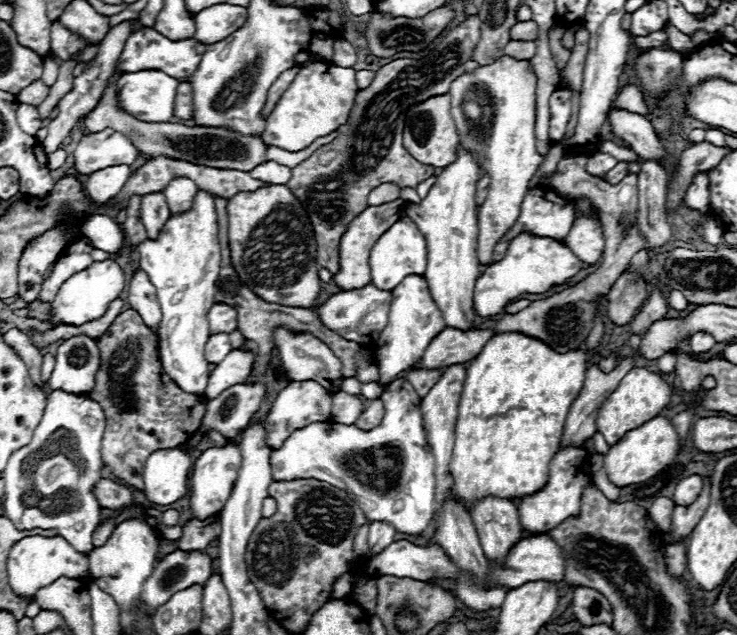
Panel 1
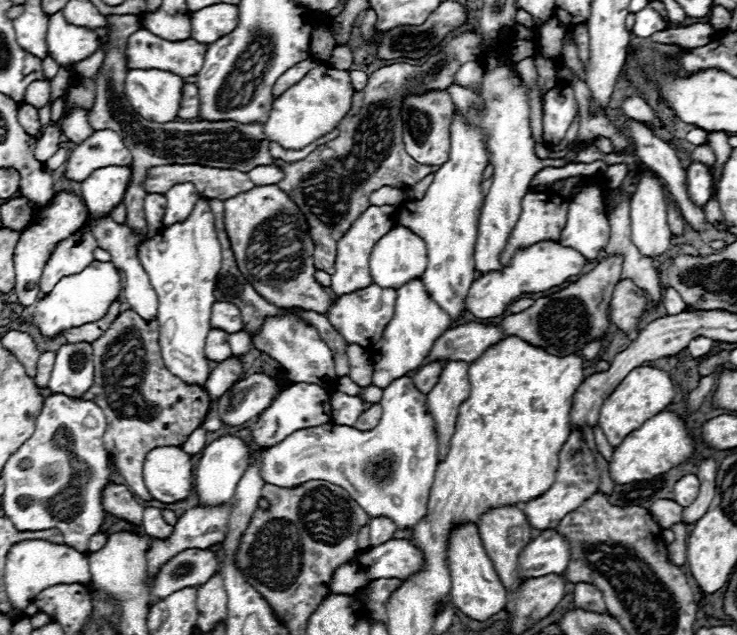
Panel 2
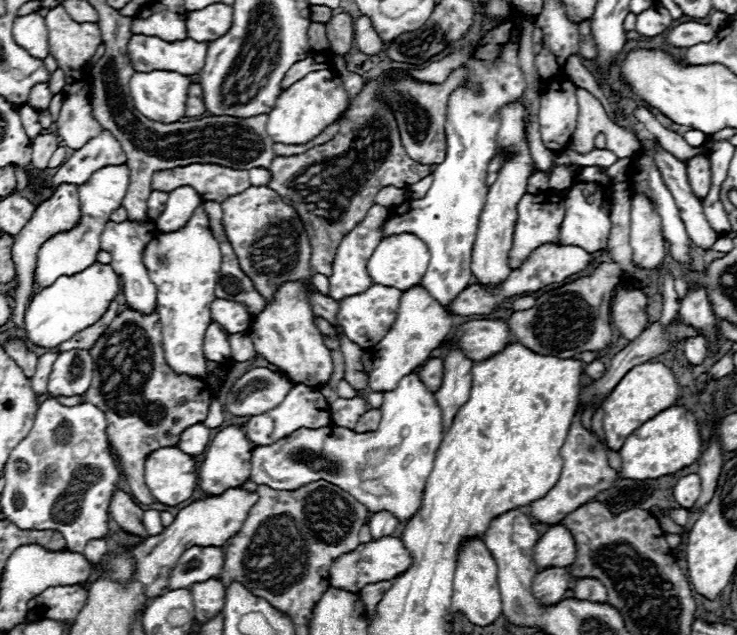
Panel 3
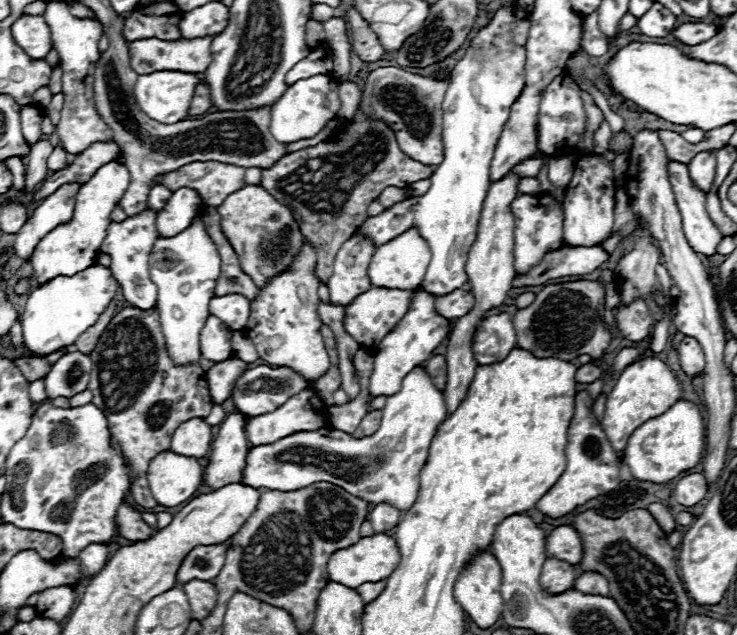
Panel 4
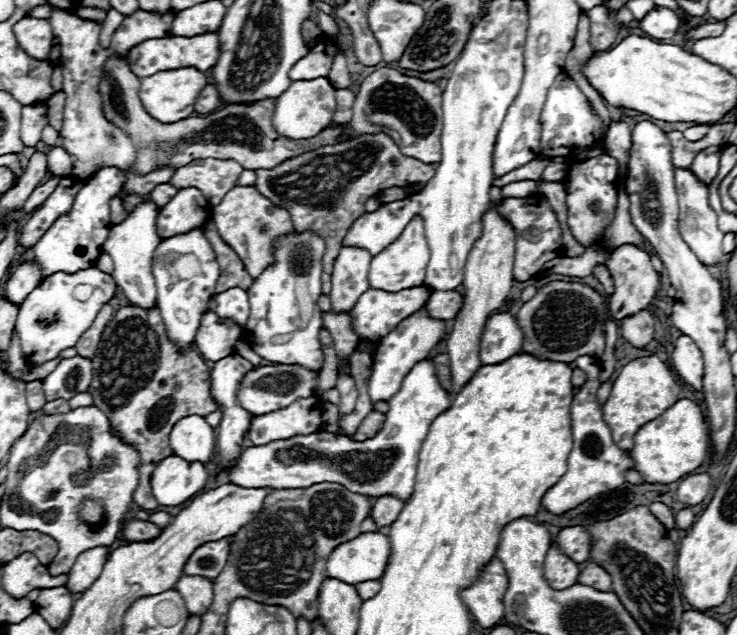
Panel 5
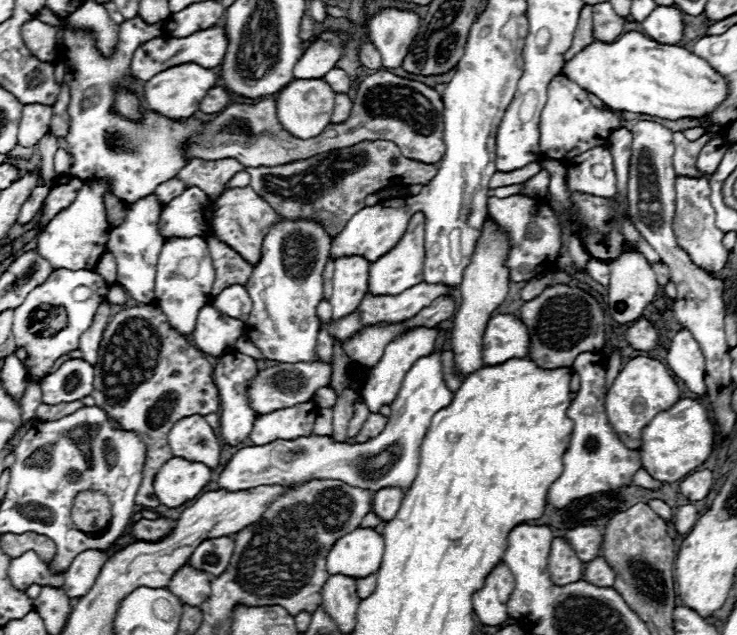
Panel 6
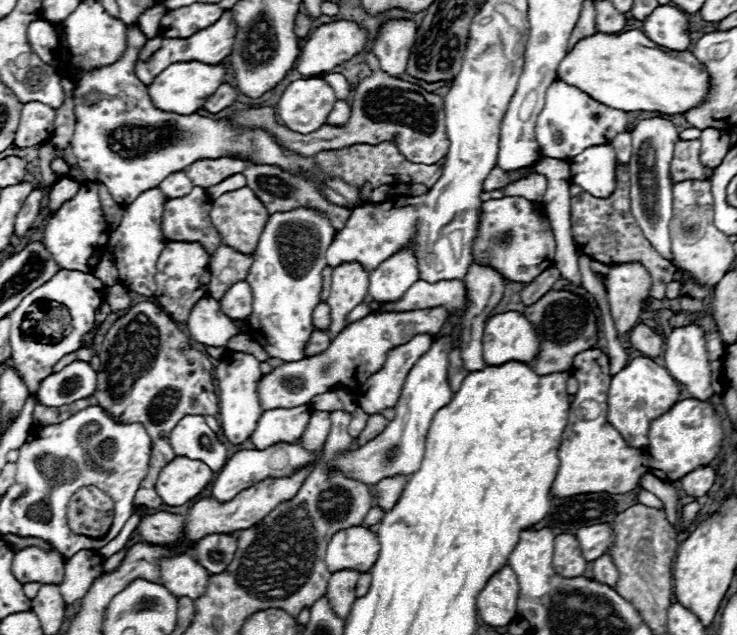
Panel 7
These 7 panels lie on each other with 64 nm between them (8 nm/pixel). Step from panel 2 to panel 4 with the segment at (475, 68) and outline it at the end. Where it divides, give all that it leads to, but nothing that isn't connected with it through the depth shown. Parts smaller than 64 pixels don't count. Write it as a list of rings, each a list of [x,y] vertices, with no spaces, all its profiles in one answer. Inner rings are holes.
[[[378,68],[370,72],[364,94],[362,94],[362,108],[370,116],[378,116],[390,124],[396,132],[396,140],[412,160],[418,160],[426,166],[440,164],[444,158],[444,144],[442,144],[442,102],[448,90],[450,78],[446,80],[432,80],[426,76],[404,72],[402,68]]]

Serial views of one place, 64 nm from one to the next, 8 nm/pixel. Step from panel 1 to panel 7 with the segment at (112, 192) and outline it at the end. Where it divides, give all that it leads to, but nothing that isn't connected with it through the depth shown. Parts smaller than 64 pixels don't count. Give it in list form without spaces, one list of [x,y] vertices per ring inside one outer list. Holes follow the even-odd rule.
[[[84,180],[78,194],[72,200],[68,200],[58,212],[54,212],[50,216],[50,220],[44,228],[42,242],[60,268],[94,272],[94,268],[100,262],[104,248],[108,244],[108,222],[104,220],[96,182]]]

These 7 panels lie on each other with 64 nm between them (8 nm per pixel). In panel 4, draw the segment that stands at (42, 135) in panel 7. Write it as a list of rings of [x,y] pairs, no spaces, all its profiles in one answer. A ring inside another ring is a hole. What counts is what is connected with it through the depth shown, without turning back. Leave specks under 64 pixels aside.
[[[32,104],[22,106],[22,110],[20,110],[20,122],[22,122],[22,134],[26,136],[28,144],[34,144],[34,142],[40,140],[40,136],[42,136],[42,130],[40,130],[42,116],[44,116],[42,108],[32,106]]]

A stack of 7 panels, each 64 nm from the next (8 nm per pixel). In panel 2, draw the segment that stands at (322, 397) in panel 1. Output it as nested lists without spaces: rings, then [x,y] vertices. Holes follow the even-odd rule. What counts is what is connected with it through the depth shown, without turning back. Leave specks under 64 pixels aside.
[[[296,382],[278,394],[278,398],[270,404],[270,408],[264,410],[264,414],[250,426],[250,434],[254,436],[258,444],[268,448],[268,446],[282,442],[286,436],[290,436],[296,430],[326,424],[330,420],[332,420],[330,418],[330,394],[318,384]]]

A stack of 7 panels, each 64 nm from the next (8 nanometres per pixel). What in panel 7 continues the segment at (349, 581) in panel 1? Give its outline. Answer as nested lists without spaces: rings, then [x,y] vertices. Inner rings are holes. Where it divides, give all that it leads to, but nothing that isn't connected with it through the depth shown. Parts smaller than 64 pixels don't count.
[[[354,526],[332,536],[326,550],[326,566],[330,572],[358,570],[366,574],[378,560],[378,552],[376,534],[364,526]]]

